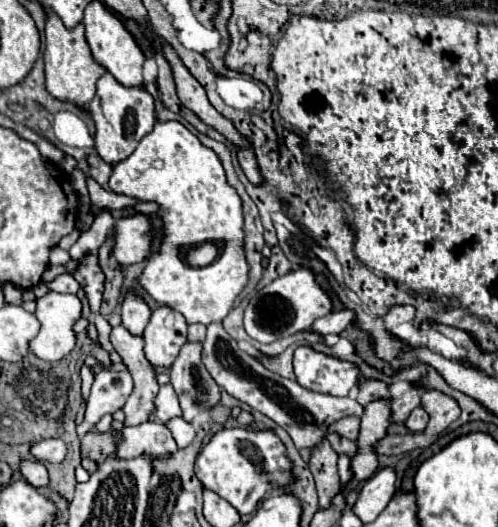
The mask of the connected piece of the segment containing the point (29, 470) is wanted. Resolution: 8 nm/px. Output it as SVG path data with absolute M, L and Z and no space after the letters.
M28 459L20 463L20 473L24 475L24 479L36 487L46 487L48 485L48 471L46 467L36 461L36 459Z

